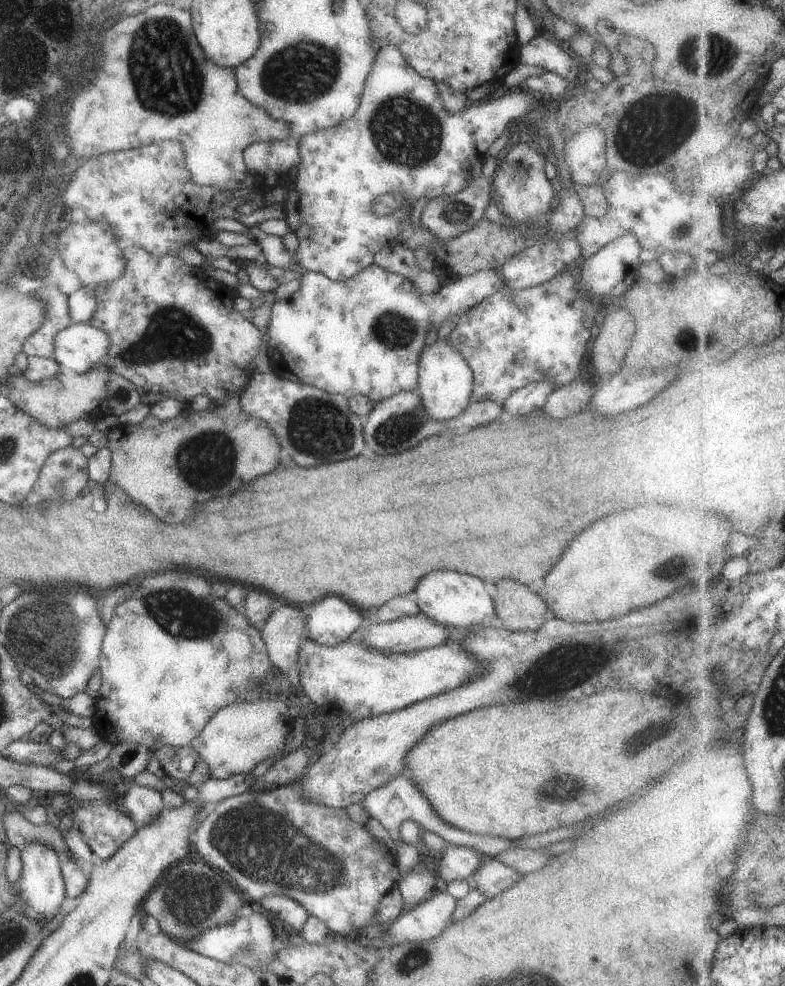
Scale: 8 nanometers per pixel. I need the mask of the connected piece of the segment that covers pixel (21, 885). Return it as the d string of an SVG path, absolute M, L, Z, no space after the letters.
M43 843L25 844L19 850L21 871L14 884L14 890L17 898L25 901L19 913L40 921L50 920L58 912L59 905L65 897L57 854Z

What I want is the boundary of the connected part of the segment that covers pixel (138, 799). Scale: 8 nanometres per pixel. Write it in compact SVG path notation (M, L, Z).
M128 783L121 788L121 810L129 814L136 828L148 823L163 808L160 792Z

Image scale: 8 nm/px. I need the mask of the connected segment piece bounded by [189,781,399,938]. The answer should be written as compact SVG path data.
M298 781L291 784L277 786L271 790L266 790L260 793L252 793L247 790L245 792L225 797L219 802L205 809L206 817L199 822L199 826L189 836L190 846L195 846L195 854L199 854L199 858L203 858L203 862L209 865L212 869L223 873L226 876L227 882L230 882L241 892L245 902L255 902L263 895L274 894L283 895L287 898L298 902L308 915L316 916L325 926L326 929L335 937L343 938L348 934L361 935L357 930L363 926L373 924L375 913L381 900L382 895L390 891L397 884L398 874L395 865L395 858L389 853L384 853L371 838L371 835L364 829L364 825L353 822L344 809L335 807L313 804L304 797Z

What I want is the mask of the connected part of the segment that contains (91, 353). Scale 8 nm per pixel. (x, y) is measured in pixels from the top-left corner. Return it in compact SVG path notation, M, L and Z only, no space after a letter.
M71 323L55 334L50 358L63 371L84 373L100 364L109 343L102 330L87 323Z

